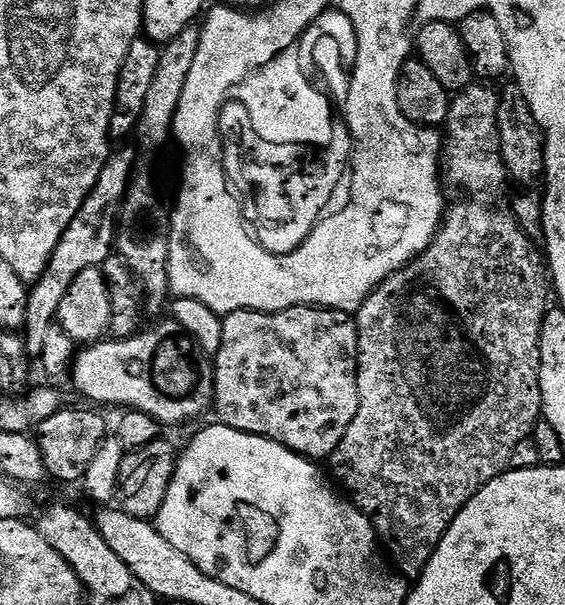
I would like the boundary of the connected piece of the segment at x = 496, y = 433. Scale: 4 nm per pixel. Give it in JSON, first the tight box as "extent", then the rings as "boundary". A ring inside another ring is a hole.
{"extent":[329,82,549,581],"boundary":[[[472,82],[470,87],[458,92],[451,100],[451,108],[447,114],[445,130],[442,132],[443,153],[441,156],[441,183],[445,195],[455,204],[448,206],[443,212],[443,223],[439,232],[414,261],[408,263],[397,273],[389,276],[380,287],[376,287],[354,316],[359,330],[359,404],[357,417],[345,429],[345,437],[341,437],[341,445],[331,454],[329,466],[335,474],[334,482],[349,496],[352,503],[365,514],[373,517],[375,534],[385,548],[390,562],[397,568],[398,574],[408,581],[418,580],[419,574],[433,557],[437,545],[445,537],[449,525],[461,513],[461,509],[489,481],[493,481],[511,467],[513,449],[521,445],[534,432],[536,423],[543,414],[543,394],[541,393],[541,329],[549,310],[549,268],[544,256],[531,244],[532,236],[524,231],[515,217],[512,204],[507,203],[507,183],[509,176],[507,166],[501,157],[501,137],[497,125],[497,105],[499,91],[494,86],[482,82]]]}

